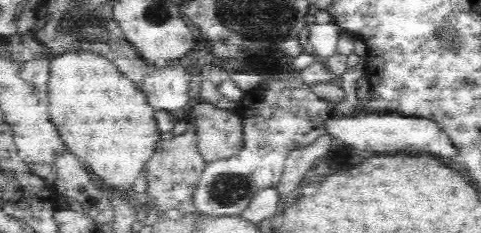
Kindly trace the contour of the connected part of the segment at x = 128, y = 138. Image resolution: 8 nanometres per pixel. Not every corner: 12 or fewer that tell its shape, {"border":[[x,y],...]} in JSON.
{"border":[[54,55],[49,111],[106,192],[131,193],[161,133],[142,89]]}

